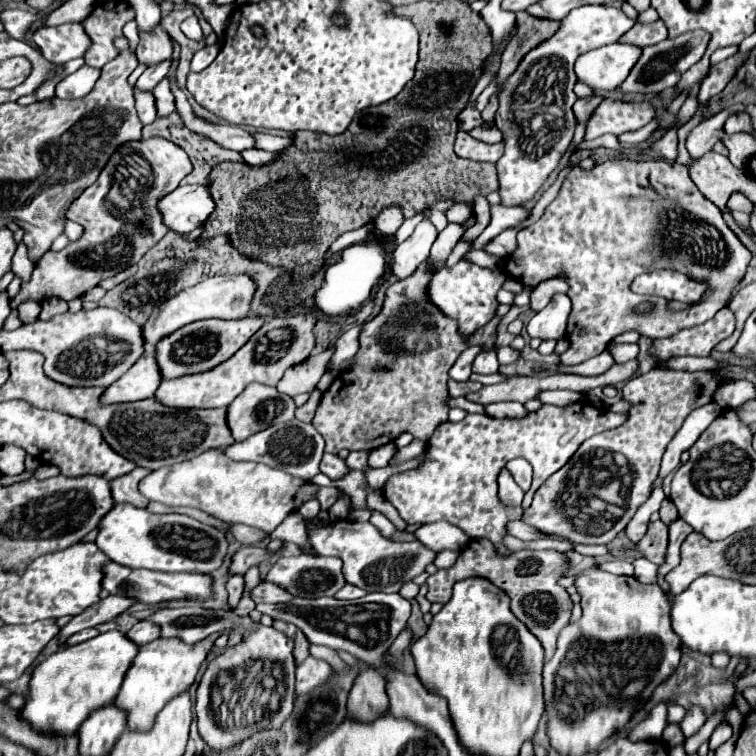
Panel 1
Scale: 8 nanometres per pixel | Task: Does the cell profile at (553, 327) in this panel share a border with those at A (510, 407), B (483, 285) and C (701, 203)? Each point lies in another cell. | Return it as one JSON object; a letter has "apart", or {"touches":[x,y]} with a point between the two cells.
{"A":"apart","B":"apart","C":{"touches":[568,313]}}

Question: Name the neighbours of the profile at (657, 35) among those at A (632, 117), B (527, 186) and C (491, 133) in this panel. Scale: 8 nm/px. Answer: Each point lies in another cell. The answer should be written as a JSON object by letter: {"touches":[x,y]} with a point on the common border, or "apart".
{"A":"apart","B":{"touches":[627,30]},"C":"apart"}

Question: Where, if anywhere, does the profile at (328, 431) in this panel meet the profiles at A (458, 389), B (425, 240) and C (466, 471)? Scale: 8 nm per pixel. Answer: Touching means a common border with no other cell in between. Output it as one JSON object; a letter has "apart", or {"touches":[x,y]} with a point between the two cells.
{"A":{"touches":[446,388]},"B":{"touches":[415,270]},"C":{"touches":[435,430]}}

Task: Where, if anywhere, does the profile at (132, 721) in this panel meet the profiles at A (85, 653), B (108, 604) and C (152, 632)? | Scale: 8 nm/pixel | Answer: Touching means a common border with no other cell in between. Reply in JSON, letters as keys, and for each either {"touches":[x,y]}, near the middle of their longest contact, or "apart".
{"A":{"touches":[125,674]},"B":"apart","C":{"touches":[149,642]}}

